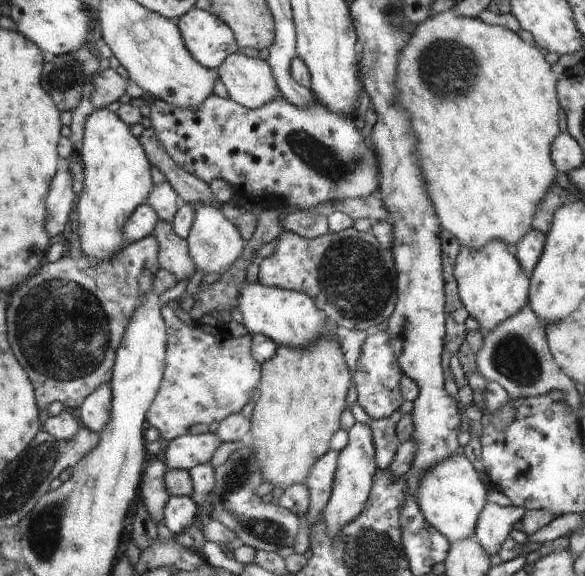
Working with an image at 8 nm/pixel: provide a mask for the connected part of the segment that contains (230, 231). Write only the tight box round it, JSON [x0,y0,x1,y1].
[187,206,246,275]

